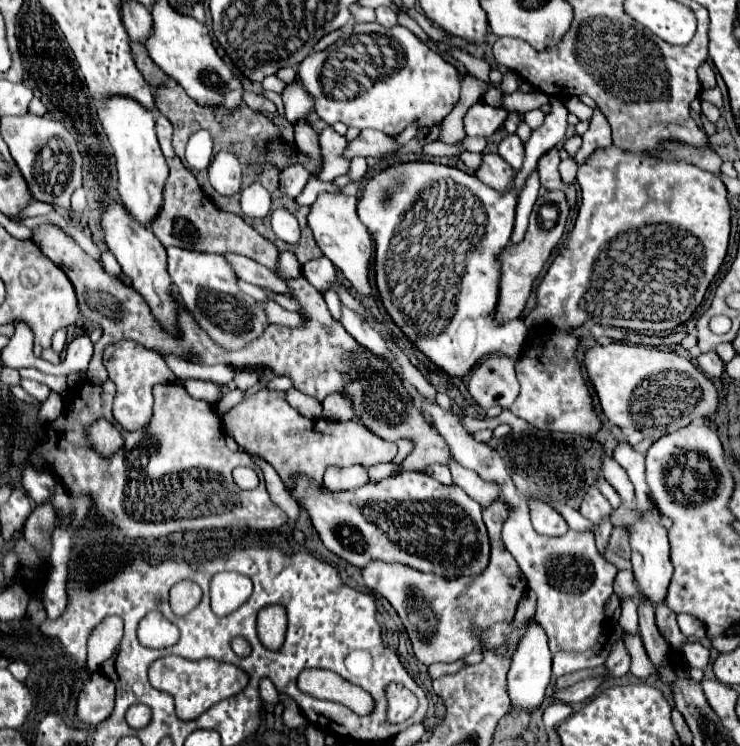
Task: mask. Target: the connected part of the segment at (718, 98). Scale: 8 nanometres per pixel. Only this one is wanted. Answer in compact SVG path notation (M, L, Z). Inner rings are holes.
M713 87L713 89L707 89L701 93L701 99L707 99L711 101L713 105L717 105L719 109L723 109L723 95L721 95L721 89L719 87Z

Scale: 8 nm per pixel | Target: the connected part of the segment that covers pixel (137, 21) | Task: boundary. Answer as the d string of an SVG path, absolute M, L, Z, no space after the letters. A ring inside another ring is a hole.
M123 1L121 3L121 21L131 39L143 43L149 37L151 13L145 5L141 5L137 1Z

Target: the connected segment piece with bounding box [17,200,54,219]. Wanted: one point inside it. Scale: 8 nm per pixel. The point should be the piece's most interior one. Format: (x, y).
(35, 208)

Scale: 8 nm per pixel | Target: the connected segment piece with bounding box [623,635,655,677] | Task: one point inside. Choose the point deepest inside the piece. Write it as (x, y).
(640, 665)

